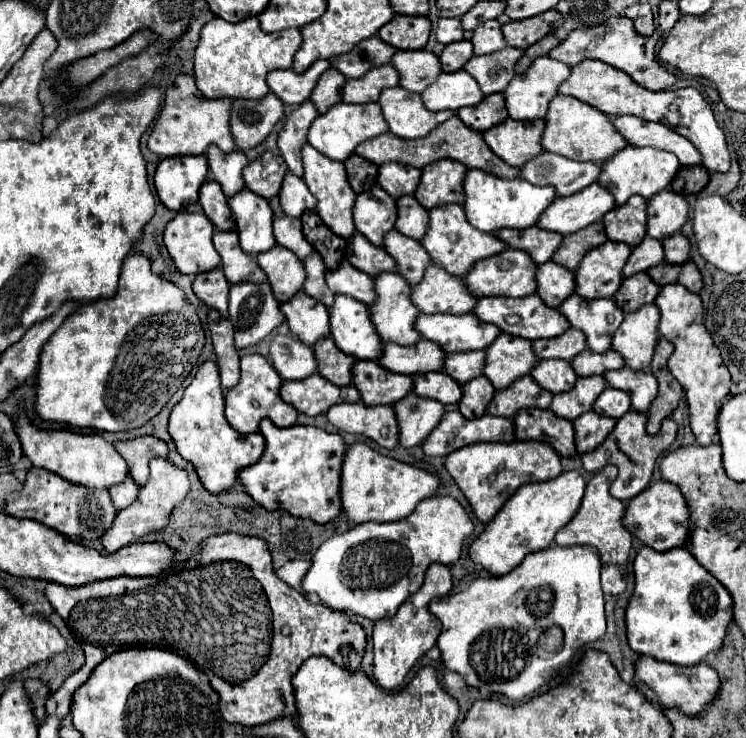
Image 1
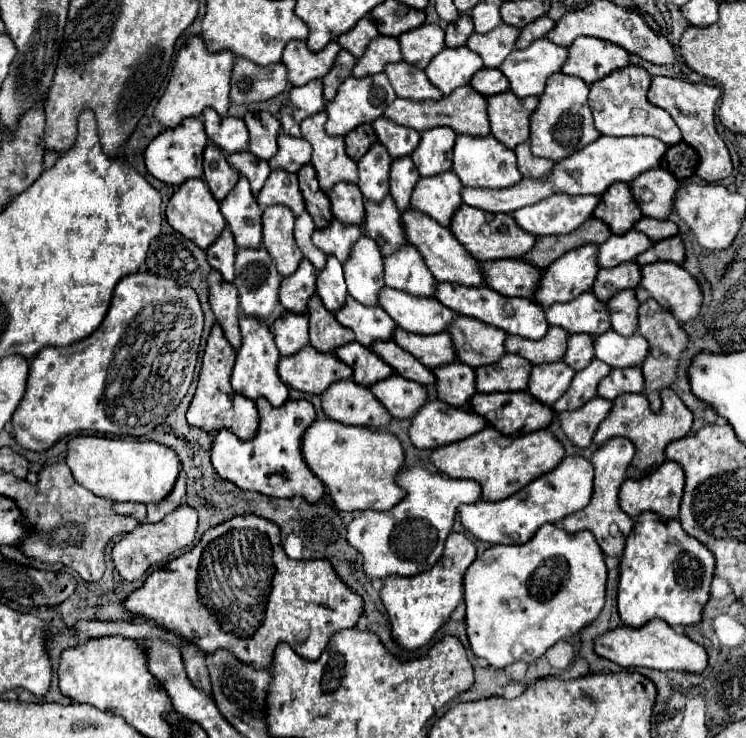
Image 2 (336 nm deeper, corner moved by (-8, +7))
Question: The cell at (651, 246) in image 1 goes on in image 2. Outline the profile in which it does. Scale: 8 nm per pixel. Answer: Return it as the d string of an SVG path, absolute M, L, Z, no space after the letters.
M632 228L630 232L622 234L622 236L612 234L606 240L606 244L602 244L598 248L598 264L602 268L612 268L612 266L636 260L636 256L646 252L652 244L654 242L636 228Z

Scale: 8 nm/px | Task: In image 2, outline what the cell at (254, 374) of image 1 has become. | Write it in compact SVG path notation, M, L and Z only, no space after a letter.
M240 316L240 332L242 332L242 348L236 356L236 366L232 372L232 388L236 394L246 396L250 400L266 398L274 406L282 406L288 400L288 386L278 376L278 348L274 344L274 336L262 320L244 320Z

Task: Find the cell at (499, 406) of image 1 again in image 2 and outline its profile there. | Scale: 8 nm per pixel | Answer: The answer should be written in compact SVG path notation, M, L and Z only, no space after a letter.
M504 354L500 362L476 370L476 390L488 392L518 392L528 388L532 362L516 354Z

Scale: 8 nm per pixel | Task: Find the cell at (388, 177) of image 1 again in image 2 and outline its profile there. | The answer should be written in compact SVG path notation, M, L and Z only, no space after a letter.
M376 118L372 126L374 126L376 134L378 134L380 144L386 146L392 160L410 156L420 144L420 134L418 132L412 132L410 128L408 130L400 128L398 124L392 124L392 122L384 120L384 118Z

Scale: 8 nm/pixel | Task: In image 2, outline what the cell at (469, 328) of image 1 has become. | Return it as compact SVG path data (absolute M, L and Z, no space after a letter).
M388 286L380 292L380 306L402 330L414 334L446 332L456 318L456 312L444 308L436 298L416 298Z

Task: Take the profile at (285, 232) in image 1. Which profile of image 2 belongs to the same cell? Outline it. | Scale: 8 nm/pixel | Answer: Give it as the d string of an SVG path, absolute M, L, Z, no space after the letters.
M274 170L268 176L268 180L256 200L262 208L282 204L282 206L288 206L294 212L294 216L300 216L304 212L302 194L298 188L298 178L292 176L290 172L284 172L284 170Z

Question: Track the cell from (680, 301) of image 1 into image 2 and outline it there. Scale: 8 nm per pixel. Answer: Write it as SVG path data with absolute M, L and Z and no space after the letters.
M656 262L656 264L648 264L642 266L642 282L634 288L636 296L640 302L646 300L656 300L662 308L666 308L678 322L690 322L700 314L702 302L704 302L704 292L698 284L698 280L686 272L680 264L672 264L672 262Z

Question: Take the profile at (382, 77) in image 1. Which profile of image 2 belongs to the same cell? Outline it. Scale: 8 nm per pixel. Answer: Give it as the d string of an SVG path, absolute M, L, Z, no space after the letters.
M378 36L376 40L372 40L364 52L362 58L358 58L352 76L354 78L366 78L366 76L374 76L378 72L384 70L386 64L390 62L400 62L402 54L400 54L400 44L396 38L390 36Z

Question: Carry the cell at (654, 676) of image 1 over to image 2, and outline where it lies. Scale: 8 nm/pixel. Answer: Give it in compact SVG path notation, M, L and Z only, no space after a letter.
M650 620L644 624L644 628L628 628L628 626L618 626L616 630L604 632L596 638L594 642L596 654L602 658L608 658L622 668L654 668L654 670L674 670L674 672L686 672L686 674L702 674L708 666L708 654L706 650L690 640L686 634L674 630L672 626L664 624L662 620Z

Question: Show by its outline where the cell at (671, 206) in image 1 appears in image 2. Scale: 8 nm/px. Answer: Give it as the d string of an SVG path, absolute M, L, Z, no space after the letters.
M654 168L652 172L644 172L636 180L632 180L630 190L644 216L666 220L674 208L678 186L678 180L670 172Z

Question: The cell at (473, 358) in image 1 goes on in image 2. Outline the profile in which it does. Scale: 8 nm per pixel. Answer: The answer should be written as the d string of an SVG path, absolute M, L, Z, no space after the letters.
M396 328L394 342L402 346L406 352L410 352L414 358L418 358L430 370L436 370L438 366L444 364L452 364L456 360L452 336L448 332L432 334L432 336L416 336L404 332L402 328Z

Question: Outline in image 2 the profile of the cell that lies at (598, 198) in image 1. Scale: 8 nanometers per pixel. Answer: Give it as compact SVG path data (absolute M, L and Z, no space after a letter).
M560 192L532 206L524 206L512 216L520 228L534 236L558 236L574 232L594 214L598 202L598 196L570 196Z

